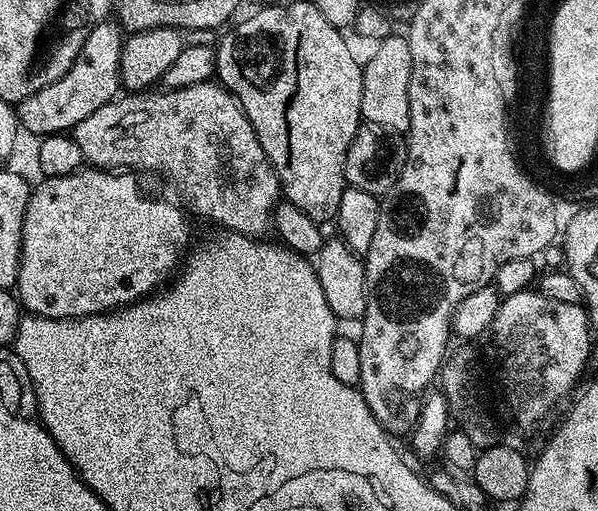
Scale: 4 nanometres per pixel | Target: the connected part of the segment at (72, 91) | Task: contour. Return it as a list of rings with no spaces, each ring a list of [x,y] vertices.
[[[118,22],[99,23],[90,28],[87,32],[87,40],[81,49],[81,53],[73,61],[65,74],[53,85],[45,85],[37,93],[25,97],[17,104],[17,114],[24,132],[32,131],[35,137],[45,135],[62,135],[64,133],[74,132],[75,127],[89,117],[89,113],[97,113],[101,105],[105,105],[109,100],[116,98],[121,91],[121,80],[119,78],[119,66],[121,65],[121,51],[125,40],[125,32]]]

